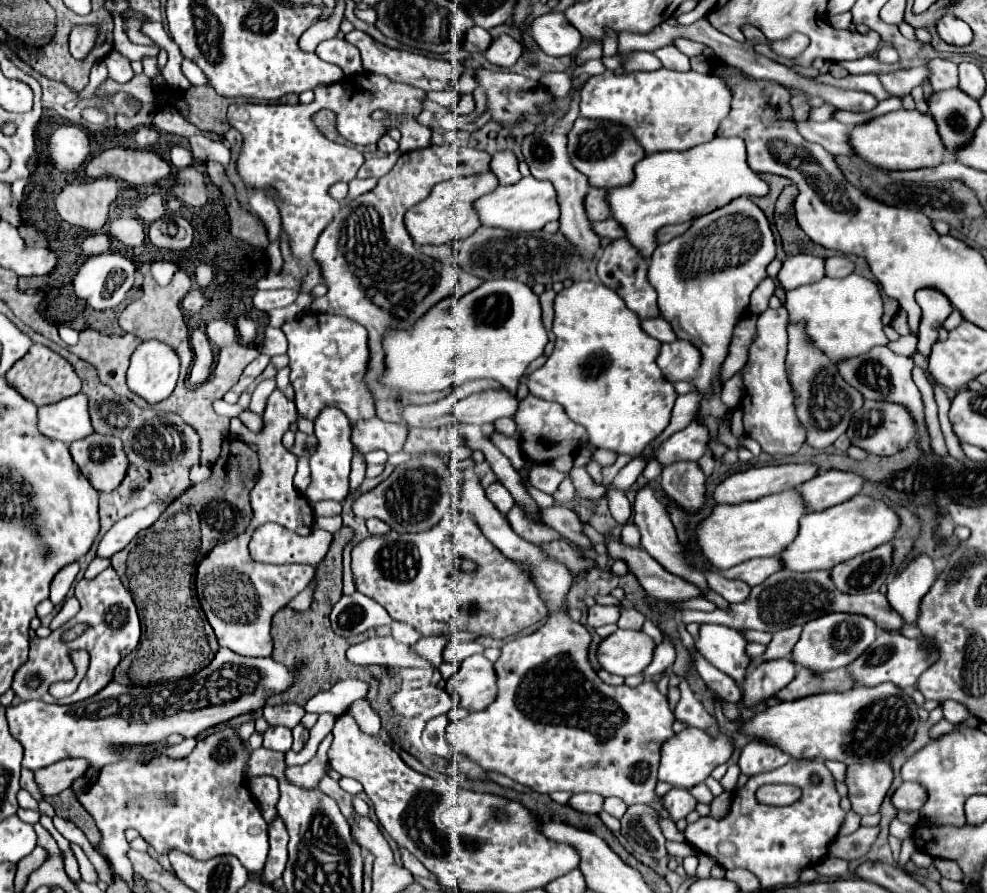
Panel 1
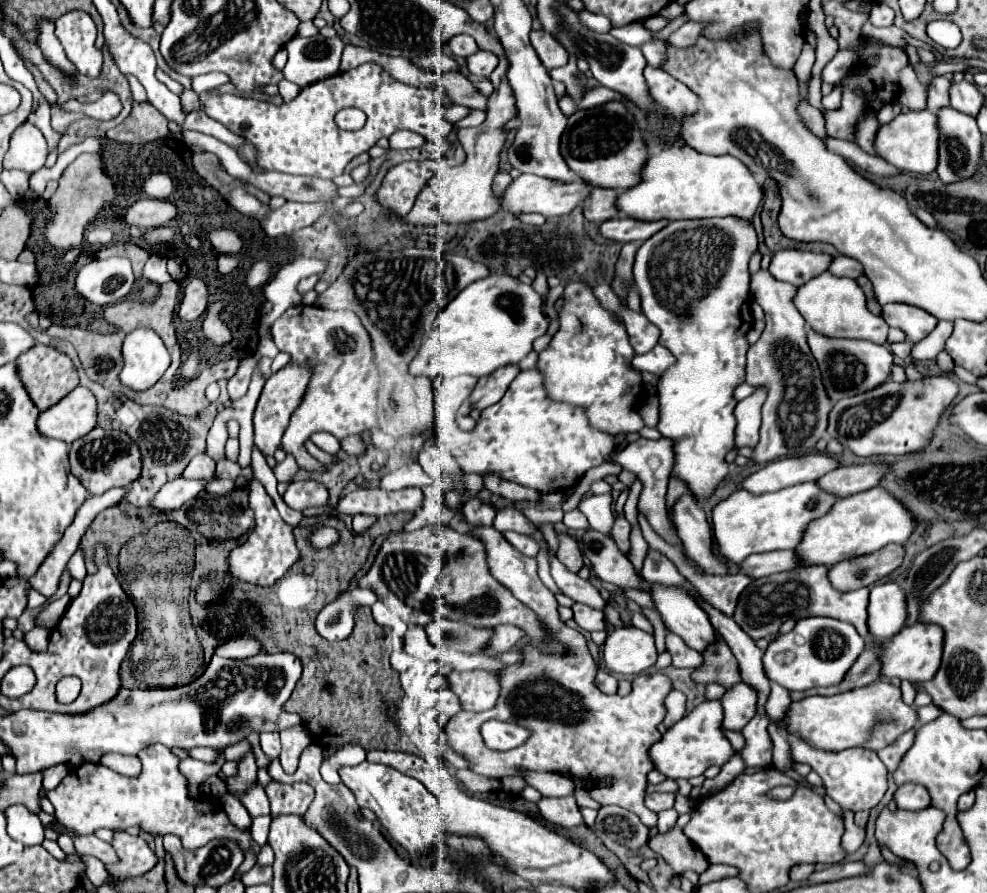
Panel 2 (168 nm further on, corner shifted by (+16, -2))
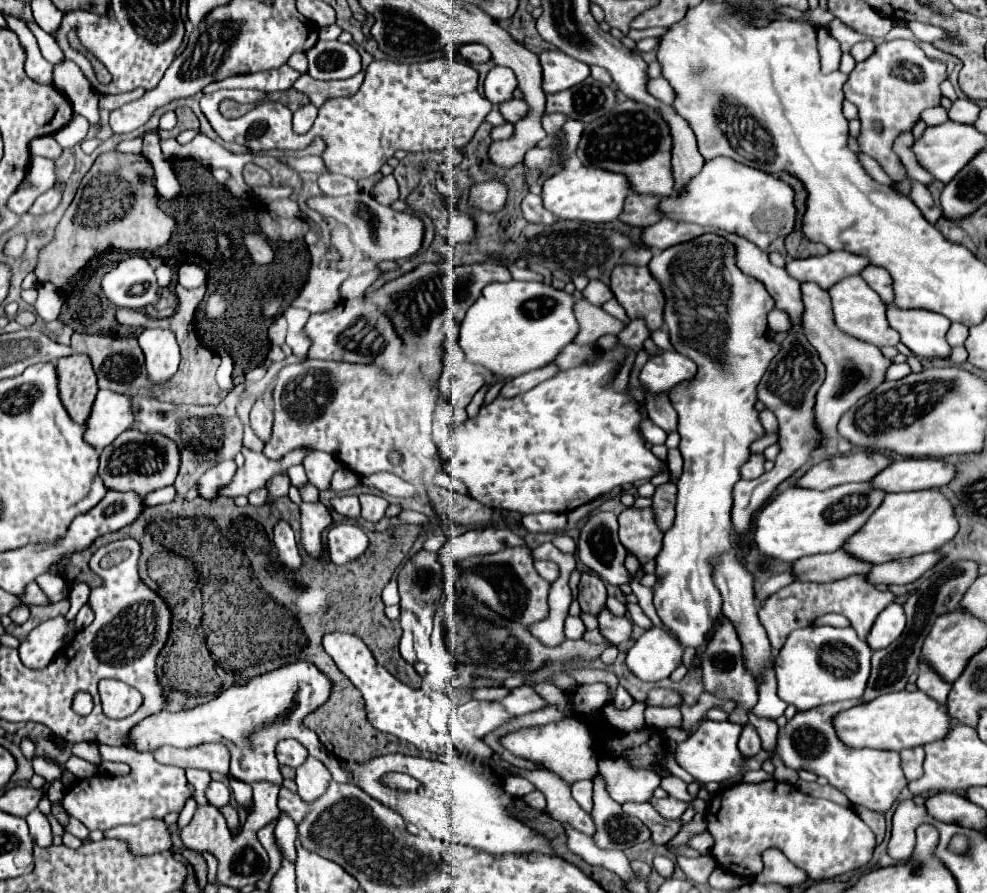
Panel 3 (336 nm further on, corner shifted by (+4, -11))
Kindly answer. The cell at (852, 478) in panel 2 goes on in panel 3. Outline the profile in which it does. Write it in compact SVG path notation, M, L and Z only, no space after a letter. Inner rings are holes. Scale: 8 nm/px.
M900 458L884 468L872 484L886 492L942 488L956 476L956 466L938 458Z

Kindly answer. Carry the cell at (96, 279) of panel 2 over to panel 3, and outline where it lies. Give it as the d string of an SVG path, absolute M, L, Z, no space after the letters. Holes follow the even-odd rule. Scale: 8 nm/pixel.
M130 256L126 260L122 260L114 270L110 270L104 278L102 278L102 290L108 296L108 300L112 304L116 304L118 308L134 308L134 310L142 310L148 304L156 304L158 300L158 292L160 286L156 282L156 274L154 268L148 264L148 260L144 256Z

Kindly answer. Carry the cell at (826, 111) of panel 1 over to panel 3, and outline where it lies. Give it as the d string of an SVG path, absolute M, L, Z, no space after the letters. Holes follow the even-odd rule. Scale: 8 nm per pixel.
M890 40L876 46L874 54L858 62L852 70L844 92L846 100L856 104L862 122L862 134L858 138L864 154L876 158L892 182L902 182L906 168L898 154L892 150L894 140L902 132L912 132L912 128L922 120L920 114L926 108L940 106L942 90L940 84L948 78L946 64L930 60L914 40Z

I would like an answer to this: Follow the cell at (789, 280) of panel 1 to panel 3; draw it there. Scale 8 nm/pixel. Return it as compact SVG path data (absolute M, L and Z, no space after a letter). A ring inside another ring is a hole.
M828 252L824 256L792 260L786 264L786 270L798 282L816 282L820 288L828 290L836 282L860 274L868 264L868 258L852 252Z

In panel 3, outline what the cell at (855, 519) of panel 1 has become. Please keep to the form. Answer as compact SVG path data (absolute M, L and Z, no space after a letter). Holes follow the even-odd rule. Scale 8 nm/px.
M918 490L918 492L898 492L888 494L882 506L870 516L870 520L860 528L844 548L856 552L862 560L872 560L872 564L884 564L898 558L910 558L924 552L934 552L958 534L958 518L948 496L940 490Z

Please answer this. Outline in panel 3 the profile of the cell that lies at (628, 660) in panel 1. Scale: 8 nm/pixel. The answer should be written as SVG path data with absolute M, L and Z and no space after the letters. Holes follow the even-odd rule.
M664 628L646 630L628 650L628 668L646 682L668 678L682 664L684 646Z

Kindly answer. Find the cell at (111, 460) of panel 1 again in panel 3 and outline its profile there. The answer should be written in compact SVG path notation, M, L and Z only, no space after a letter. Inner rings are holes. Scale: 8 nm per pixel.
M128 430L122 436L118 436L108 448L100 454L100 470L104 484L110 490L120 492L140 492L142 496L148 492L154 492L158 488L174 484L180 470L180 446L164 436L164 434L144 434L138 430Z

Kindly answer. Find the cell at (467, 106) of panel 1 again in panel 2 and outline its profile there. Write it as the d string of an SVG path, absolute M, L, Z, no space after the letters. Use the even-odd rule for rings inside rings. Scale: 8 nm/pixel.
M472 109L464 119L454 123L454 127L478 127L486 119L486 113L480 109Z

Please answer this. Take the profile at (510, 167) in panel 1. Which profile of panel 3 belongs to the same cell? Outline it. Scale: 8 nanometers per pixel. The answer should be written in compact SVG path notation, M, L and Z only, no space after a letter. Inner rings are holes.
M528 194L522 202L522 212L524 216L530 220L530 222L538 222L538 224L552 224L554 222L554 216L552 212L548 212L542 204L542 198L540 196L534 196L534 194Z

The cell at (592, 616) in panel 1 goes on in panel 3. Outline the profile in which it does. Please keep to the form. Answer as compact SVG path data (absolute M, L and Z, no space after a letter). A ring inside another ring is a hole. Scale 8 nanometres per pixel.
M604 610L604 612L600 612L598 622L600 622L600 634L612 644L620 644L620 642L626 642L632 638L634 624L626 616L618 618L618 616L612 616L608 610Z

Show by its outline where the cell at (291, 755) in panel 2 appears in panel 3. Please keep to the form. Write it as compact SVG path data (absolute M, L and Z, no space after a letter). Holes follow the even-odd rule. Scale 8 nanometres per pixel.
M312 756L296 770L298 794L304 802L318 800L326 792L330 782L332 782L330 770L326 770L326 766Z

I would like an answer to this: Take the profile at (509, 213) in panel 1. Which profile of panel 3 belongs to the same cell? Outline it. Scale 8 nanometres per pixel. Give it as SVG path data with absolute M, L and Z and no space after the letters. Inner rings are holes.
M580 166L576 170L562 168L558 174L550 176L542 188L544 206L552 214L564 220L580 222L614 222L622 214L624 200L630 194L630 182L624 174L610 172L598 166Z

